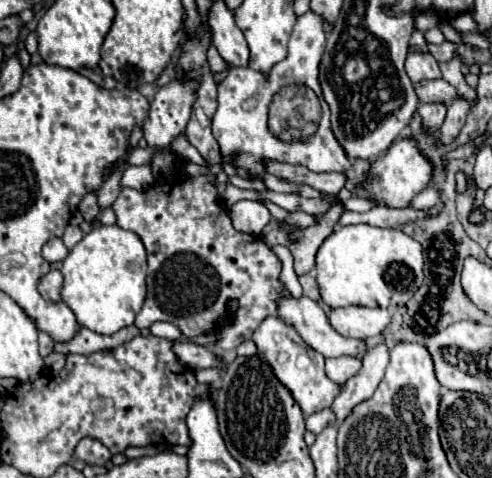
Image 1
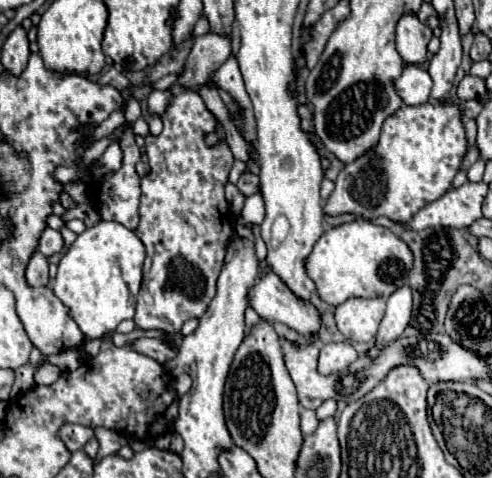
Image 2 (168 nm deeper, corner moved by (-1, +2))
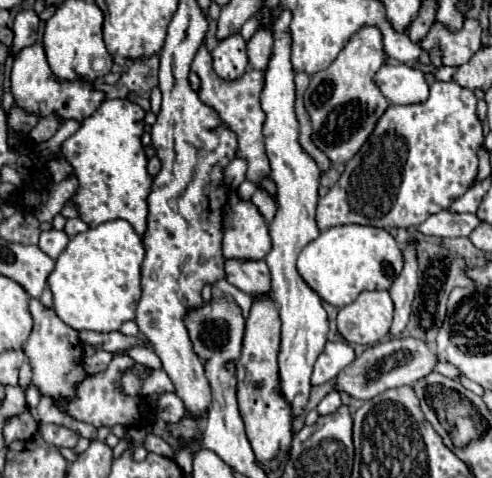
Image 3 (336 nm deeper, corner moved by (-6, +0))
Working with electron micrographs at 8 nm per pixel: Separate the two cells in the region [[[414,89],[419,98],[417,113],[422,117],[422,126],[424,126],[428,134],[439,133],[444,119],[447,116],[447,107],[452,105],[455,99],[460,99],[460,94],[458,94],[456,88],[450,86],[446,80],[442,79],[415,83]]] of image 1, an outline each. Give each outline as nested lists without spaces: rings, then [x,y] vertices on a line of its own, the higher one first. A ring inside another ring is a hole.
[[[442,79],[415,83],[414,89],[419,103],[443,103],[448,107],[453,104],[455,99],[461,98],[456,88]]]
[[[419,103],[418,114],[422,117],[422,126],[428,134],[439,133],[447,116],[447,106],[443,103]]]

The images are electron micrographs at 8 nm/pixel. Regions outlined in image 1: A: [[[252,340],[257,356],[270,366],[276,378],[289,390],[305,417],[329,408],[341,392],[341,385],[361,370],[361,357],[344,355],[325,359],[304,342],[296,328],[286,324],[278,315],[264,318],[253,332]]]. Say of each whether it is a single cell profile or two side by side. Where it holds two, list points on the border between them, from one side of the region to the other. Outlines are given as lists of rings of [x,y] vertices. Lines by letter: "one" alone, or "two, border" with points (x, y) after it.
A: two, border (325, 359), (324, 372), (340, 385)

